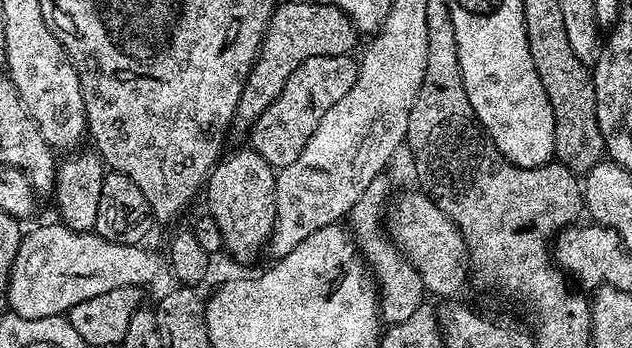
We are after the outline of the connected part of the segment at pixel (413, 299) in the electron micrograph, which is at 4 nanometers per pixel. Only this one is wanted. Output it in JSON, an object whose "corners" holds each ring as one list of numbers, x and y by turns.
{"corners":[[356,204,345,220,355,241,355,247,359,249,359,254,377,285,382,323,390,326,403,322,425,303,425,289,417,270,387,235,383,225,384,212,379,209,379,204]]}

